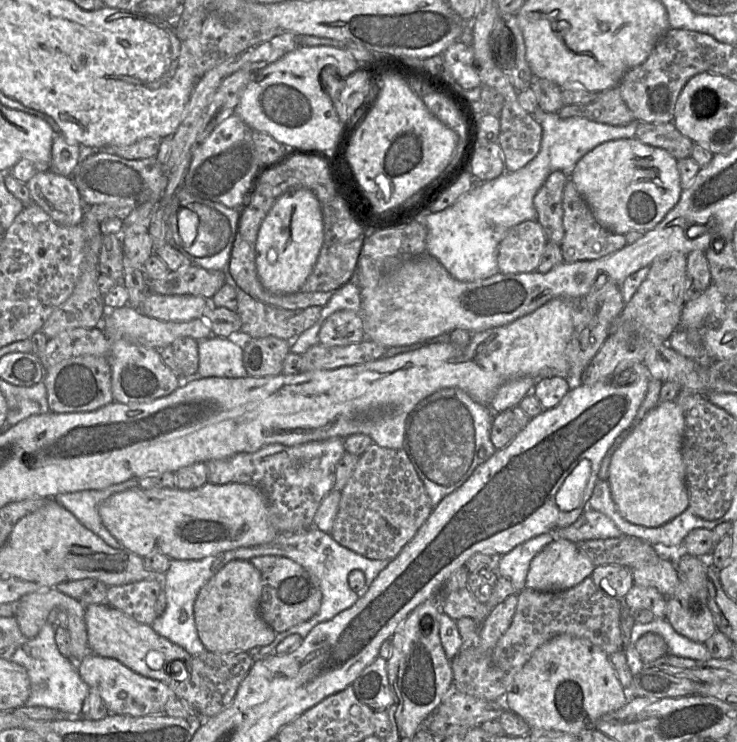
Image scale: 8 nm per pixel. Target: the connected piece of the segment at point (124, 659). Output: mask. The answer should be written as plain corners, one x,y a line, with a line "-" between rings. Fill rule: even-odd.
107,603
85,607
87,642
91,653
116,659
132,671
168,685
172,679
169,667
174,661
187,661
191,655
182,647
158,635
150,625
138,623

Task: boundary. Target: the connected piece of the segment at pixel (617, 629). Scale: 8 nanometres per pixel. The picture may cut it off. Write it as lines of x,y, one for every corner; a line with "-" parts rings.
591,576
566,590
538,591
525,588
517,593
517,597
518,603
513,620
493,648
486,650
478,644
472,644
467,648
461,648
451,659
452,691
482,700
501,701
514,676
533,652
560,634
586,638
601,647
609,656
625,648
621,630
624,603
600,589

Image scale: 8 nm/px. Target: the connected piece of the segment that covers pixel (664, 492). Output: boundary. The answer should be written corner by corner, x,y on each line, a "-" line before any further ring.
660,401
621,442
611,456
607,481
620,514
629,522
658,527
689,506
682,439
685,419
675,401

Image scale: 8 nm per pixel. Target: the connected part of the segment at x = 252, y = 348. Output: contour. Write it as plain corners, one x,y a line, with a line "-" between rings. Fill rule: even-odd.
274,336
243,338
243,365
248,376
264,377
282,374
283,363
290,352
287,340

